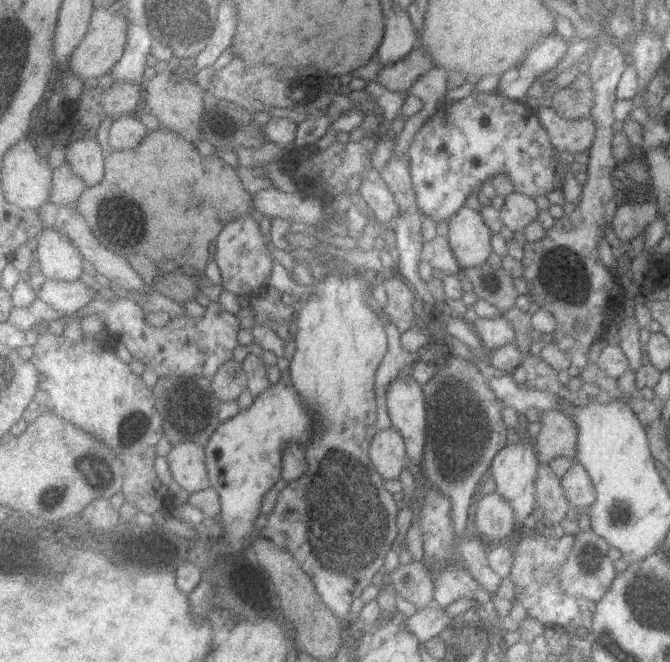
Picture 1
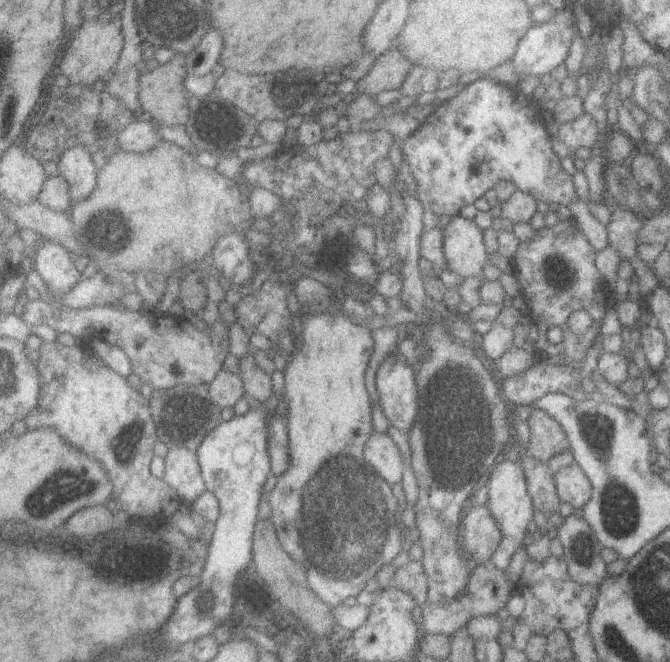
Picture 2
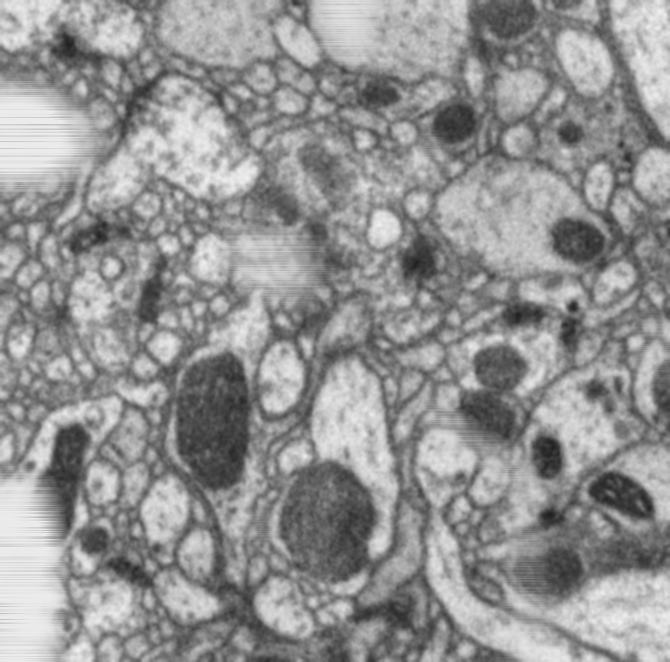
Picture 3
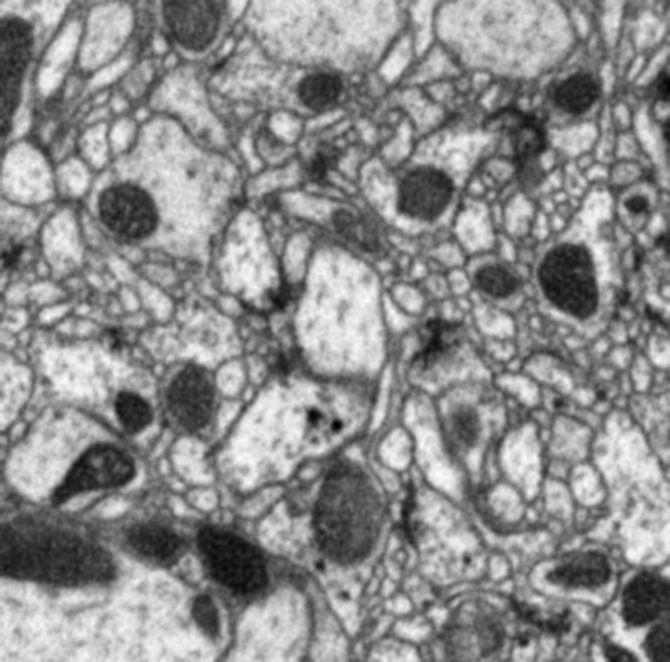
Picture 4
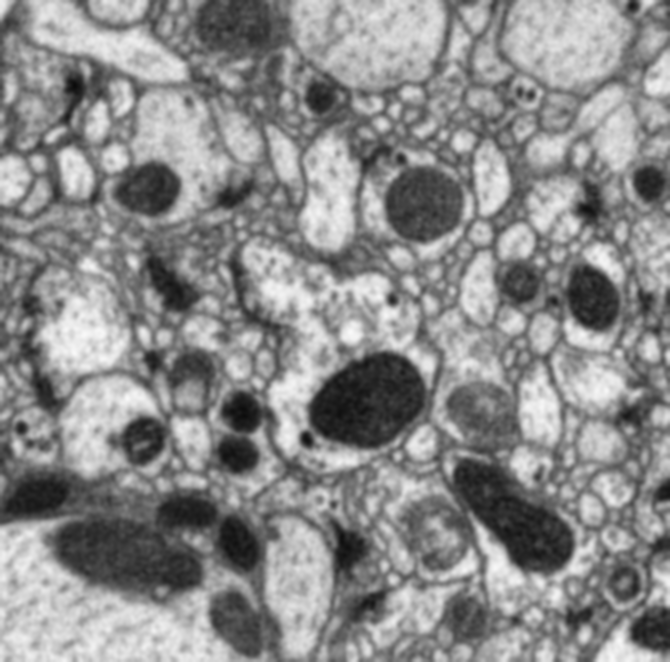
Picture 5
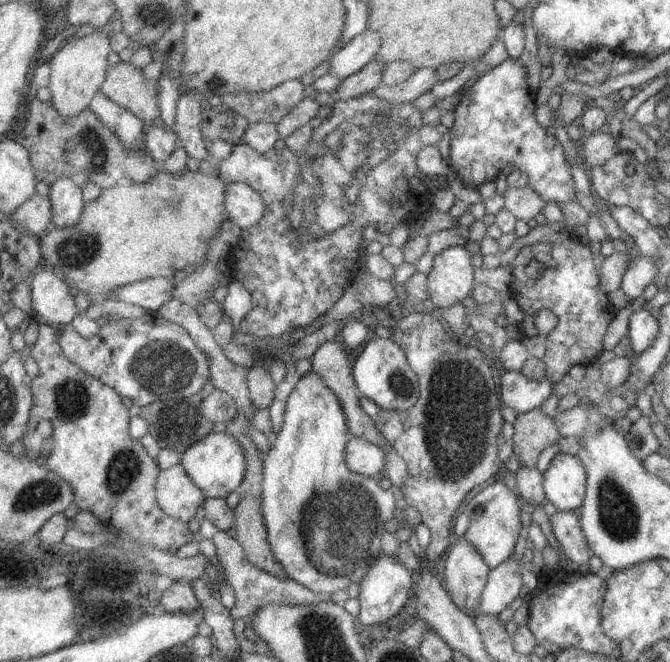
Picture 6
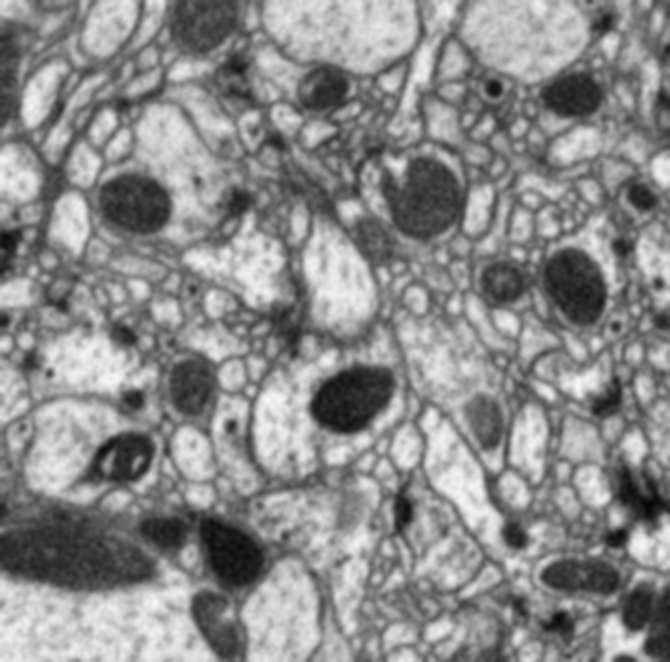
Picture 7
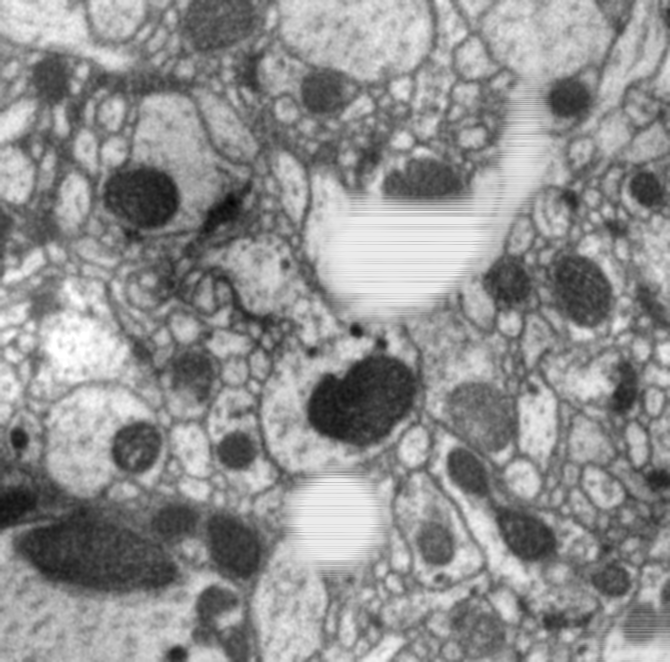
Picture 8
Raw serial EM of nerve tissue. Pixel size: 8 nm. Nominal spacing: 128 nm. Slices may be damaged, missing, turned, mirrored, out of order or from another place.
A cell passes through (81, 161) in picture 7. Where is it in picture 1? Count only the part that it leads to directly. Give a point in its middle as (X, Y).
(68, 188)

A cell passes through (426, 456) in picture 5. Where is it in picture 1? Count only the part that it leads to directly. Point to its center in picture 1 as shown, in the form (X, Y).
(389, 451)

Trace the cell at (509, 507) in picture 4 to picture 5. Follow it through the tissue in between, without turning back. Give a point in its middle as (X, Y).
(529, 467)

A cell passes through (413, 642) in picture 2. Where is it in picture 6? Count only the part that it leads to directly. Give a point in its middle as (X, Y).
(388, 585)

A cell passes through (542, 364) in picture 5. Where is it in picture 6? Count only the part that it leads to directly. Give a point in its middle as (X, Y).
(493, 527)

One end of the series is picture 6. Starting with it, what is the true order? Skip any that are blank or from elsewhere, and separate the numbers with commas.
6, 3, 2, 1, 4, 7, 8, 5

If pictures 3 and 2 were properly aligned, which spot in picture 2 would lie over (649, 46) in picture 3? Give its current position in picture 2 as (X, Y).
(20, 46)

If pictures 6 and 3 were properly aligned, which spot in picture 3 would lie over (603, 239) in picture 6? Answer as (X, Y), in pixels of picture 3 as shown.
(66, 239)

